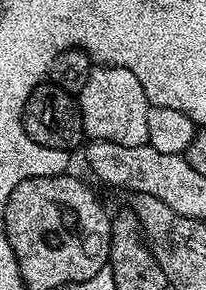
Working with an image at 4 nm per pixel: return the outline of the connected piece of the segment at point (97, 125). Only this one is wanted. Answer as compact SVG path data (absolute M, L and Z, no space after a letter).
M94 65L79 95L81 119L90 139L113 144L143 145L147 143L147 112L150 105L143 92L143 84L122 66Z

